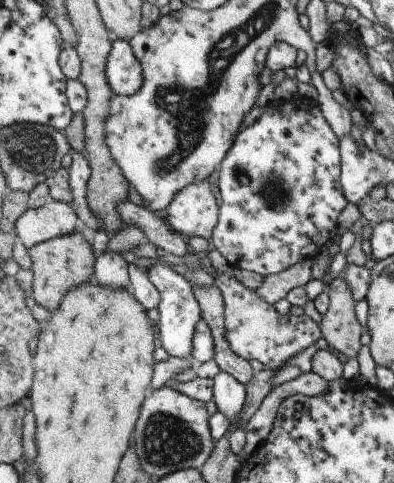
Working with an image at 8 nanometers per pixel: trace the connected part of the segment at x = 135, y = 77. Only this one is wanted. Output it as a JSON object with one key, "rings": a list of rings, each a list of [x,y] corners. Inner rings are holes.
{"rings":[[[121,38],[114,41],[106,73],[115,95],[139,92],[145,80],[144,70],[130,41]]]}

